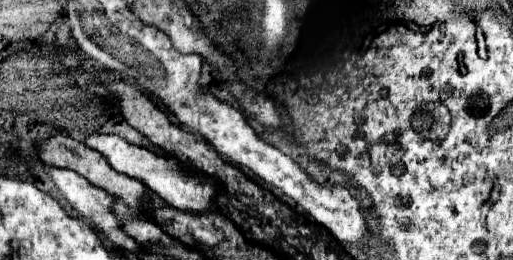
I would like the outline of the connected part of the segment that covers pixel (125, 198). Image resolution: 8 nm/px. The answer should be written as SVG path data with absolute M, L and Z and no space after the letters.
M61 132L51 134L51 136L45 138L45 140L37 140L37 142L33 142L33 146L35 146L35 152L37 152L37 156L39 156L39 160L41 160L43 164L47 164L47 166L57 166L57 168L69 168L69 170L77 172L79 176L83 176L83 178L85 178L87 182L91 182L93 186L97 186L97 188L105 190L107 194L111 194L111 196L115 198L113 212L115 212L119 218L121 218L121 210L137 210L137 216L131 216L131 218L141 218L141 216L145 216L143 210L139 210L139 194L147 194L147 188L143 186L143 182L139 182L139 180L135 180L135 178L129 178L129 176L125 176L125 174L115 172L115 170L107 164L107 160L105 160L101 154L97 154L97 150L91 150L91 148L87 148L83 142L77 142L77 140L73 140L71 136L61 134Z

